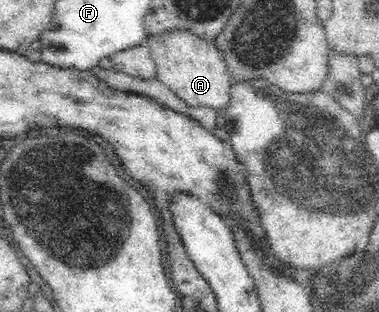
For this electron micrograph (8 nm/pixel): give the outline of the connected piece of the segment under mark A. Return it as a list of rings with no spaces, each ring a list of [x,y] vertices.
[[[176,31],[162,39],[146,40],[157,66],[157,75],[162,84],[188,108],[212,108],[226,110],[231,99],[231,80],[224,66],[224,57],[213,41],[200,40],[188,31]]]

